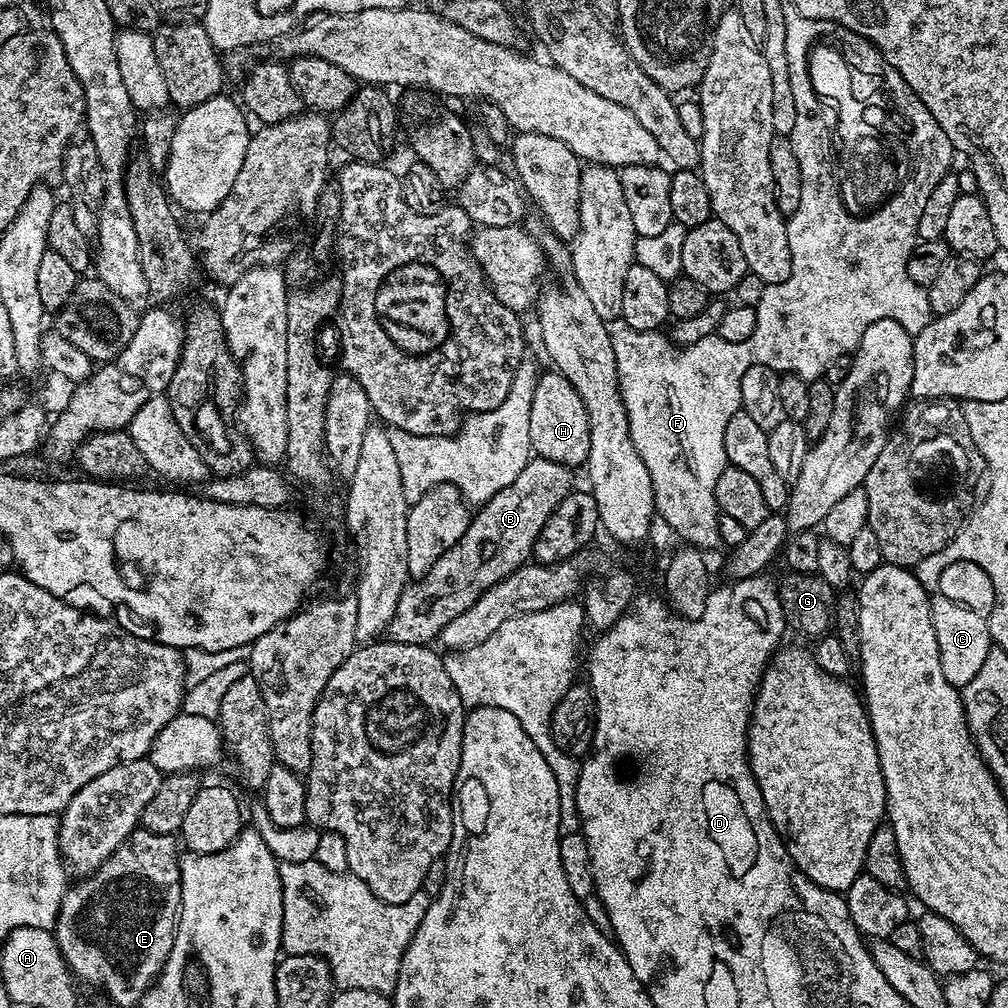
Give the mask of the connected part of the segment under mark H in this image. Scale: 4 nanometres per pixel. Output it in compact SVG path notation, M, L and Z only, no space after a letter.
M548 370L545 376L543 373L537 379L534 398L530 402L530 442L532 452L542 458L550 458L550 462L558 462L573 470L579 469L579 464L580 467L587 465L590 454L590 422L586 414L586 406L578 394L578 390L574 390L574 386L569 380L555 370Z

